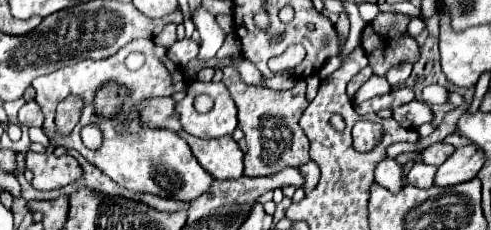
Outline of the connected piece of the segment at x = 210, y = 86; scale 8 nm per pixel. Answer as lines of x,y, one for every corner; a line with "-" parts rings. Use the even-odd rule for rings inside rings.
194,81
184,101
176,105
176,111
180,115
184,131
194,137
224,137
232,135
232,131
238,127
236,105
222,81
220,83
-
194,93
208,93
210,97
214,97
216,99
214,109
206,115
198,113
194,109

